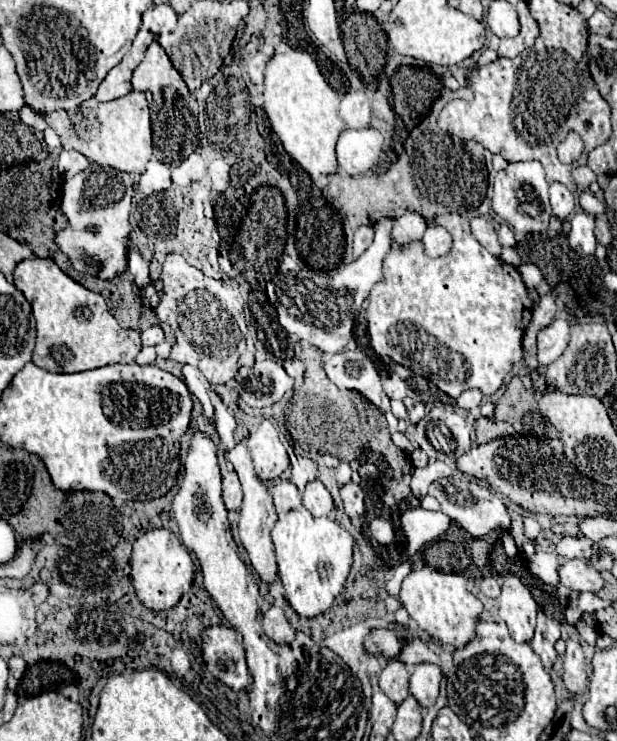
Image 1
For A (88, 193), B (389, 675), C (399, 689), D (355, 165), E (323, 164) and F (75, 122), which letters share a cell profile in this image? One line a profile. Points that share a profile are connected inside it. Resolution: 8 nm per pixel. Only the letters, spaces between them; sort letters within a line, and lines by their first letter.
A
B C
D
E
F

